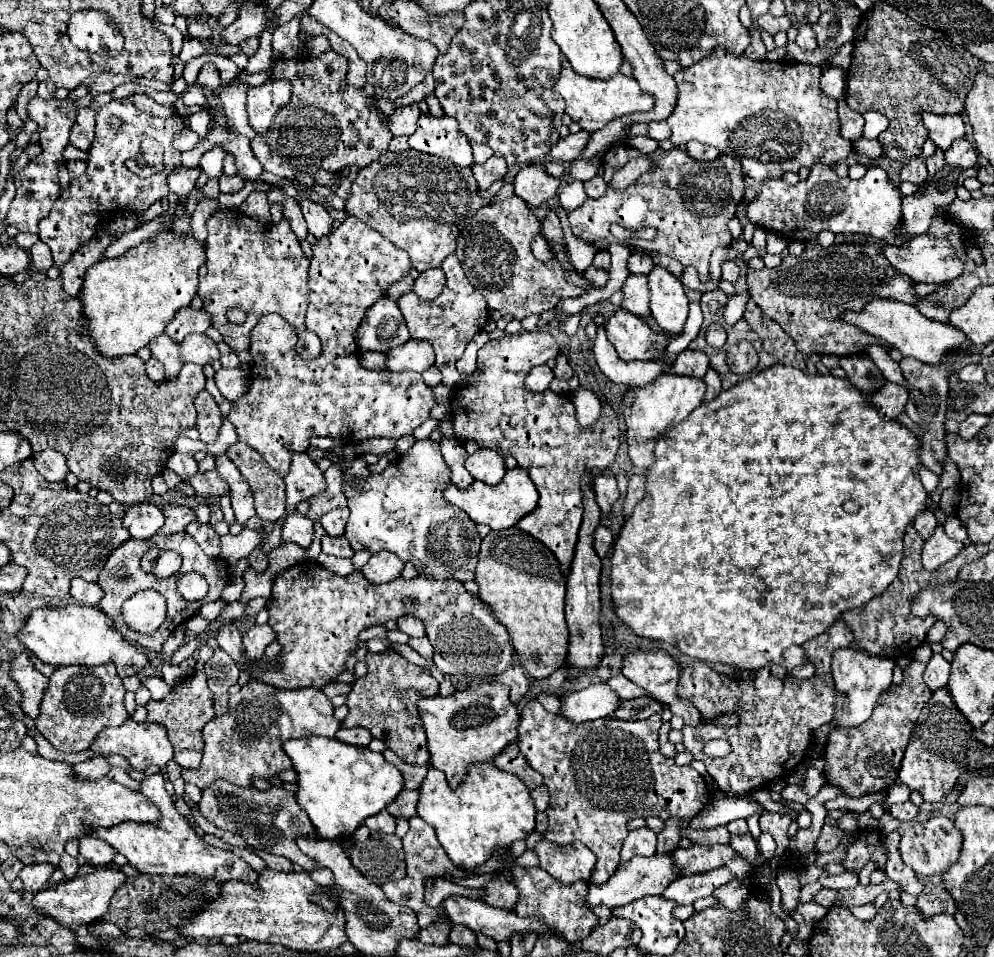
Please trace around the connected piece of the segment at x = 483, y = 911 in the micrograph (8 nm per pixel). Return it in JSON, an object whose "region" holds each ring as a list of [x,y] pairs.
{"region":[[[460,895],[448,897],[442,901],[442,907],[454,925],[466,925],[472,931],[482,931],[494,941],[508,941],[514,931],[534,931],[536,935],[550,933],[540,919],[522,919],[514,911],[504,911],[484,901],[474,901]]]}

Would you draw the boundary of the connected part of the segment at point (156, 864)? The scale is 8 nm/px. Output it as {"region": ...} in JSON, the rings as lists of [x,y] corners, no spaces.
{"region":[[[160,773],[148,775],[140,781],[140,795],[152,801],[160,809],[160,821],[156,823],[136,823],[124,821],[116,827],[92,827],[94,837],[110,843],[118,853],[122,853],[132,867],[140,873],[150,875],[198,875],[198,877],[212,877],[218,883],[226,883],[230,879],[244,879],[256,883],[256,873],[248,867],[248,863],[236,857],[232,851],[212,847],[202,841],[202,837],[188,825],[188,821],[174,809],[170,795],[164,789],[164,779]]]}

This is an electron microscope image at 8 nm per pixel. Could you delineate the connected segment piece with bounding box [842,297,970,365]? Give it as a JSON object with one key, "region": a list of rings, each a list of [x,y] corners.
{"region":[[[876,297],[870,303],[866,303],[864,311],[844,311],[842,321],[862,329],[864,333],[868,333],[876,339],[886,341],[892,349],[898,349],[902,353],[902,357],[914,357],[918,361],[932,363],[932,365],[936,365],[942,359],[942,355],[950,349],[966,353],[970,347],[970,343],[962,331],[956,331],[952,325],[932,321],[932,319],[920,315],[920,311],[916,311],[914,305],[900,303],[894,299]]]}

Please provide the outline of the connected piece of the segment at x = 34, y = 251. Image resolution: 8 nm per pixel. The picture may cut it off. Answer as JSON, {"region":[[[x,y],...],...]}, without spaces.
{"region":[[[42,241],[34,243],[34,245],[28,249],[28,253],[30,253],[30,259],[32,259],[32,263],[34,263],[34,267],[36,267],[38,271],[48,271],[48,269],[52,267],[52,253],[50,253],[50,249],[46,247],[46,243],[42,243]]]}

